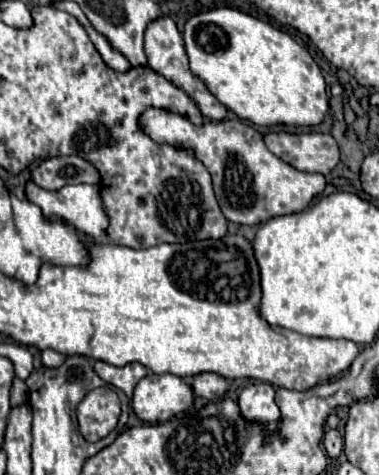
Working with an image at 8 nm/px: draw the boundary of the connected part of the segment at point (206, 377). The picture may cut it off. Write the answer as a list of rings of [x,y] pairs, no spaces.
[[[215,373],[195,375],[193,381],[191,381],[191,385],[193,385],[195,395],[205,397],[209,401],[221,401],[225,397],[225,393],[229,391],[227,379],[221,377],[221,375],[215,375]]]

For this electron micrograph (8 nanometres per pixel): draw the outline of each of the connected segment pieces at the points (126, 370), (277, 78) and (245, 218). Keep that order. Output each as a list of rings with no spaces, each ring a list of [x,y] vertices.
[[[97,361],[97,363],[95,363],[95,373],[97,373],[105,383],[111,383],[111,385],[123,389],[125,395],[131,397],[133,391],[135,391],[135,385],[147,375],[147,369],[145,369],[143,365],[139,365],[139,363],[127,365],[127,367],[115,367],[115,365]]]
[[[213,9],[191,17],[183,29],[185,49],[189,51],[189,67],[193,73],[207,83],[207,87],[217,95],[217,99],[237,113],[241,119],[247,119],[261,127],[273,125],[295,125],[295,127],[315,127],[325,121],[329,115],[329,97],[325,93],[325,81],[319,65],[313,61],[309,51],[301,47],[287,33],[271,27],[265,21],[259,21],[237,9]]]
[[[147,109],[141,115],[141,125],[145,133],[157,143],[169,143],[175,147],[191,147],[195,157],[203,161],[213,177],[213,187],[217,201],[221,205],[223,215],[241,225],[259,225],[267,219],[299,213],[303,211],[317,195],[321,195],[327,187],[327,181],[319,173],[301,173],[295,167],[283,163],[275,157],[267,145],[263,135],[245,125],[239,119],[225,119],[219,123],[193,125],[187,117],[181,117],[163,109]]]

